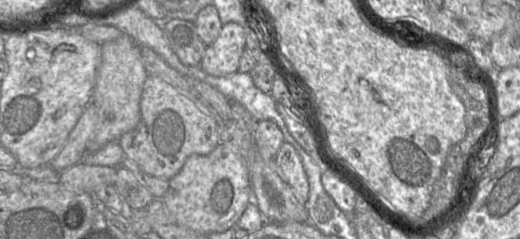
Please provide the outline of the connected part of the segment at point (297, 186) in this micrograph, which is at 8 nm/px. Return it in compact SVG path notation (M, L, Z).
M283 142L274 161L279 172L292 188L295 197L304 205L308 199L309 184L301 158L295 148Z

